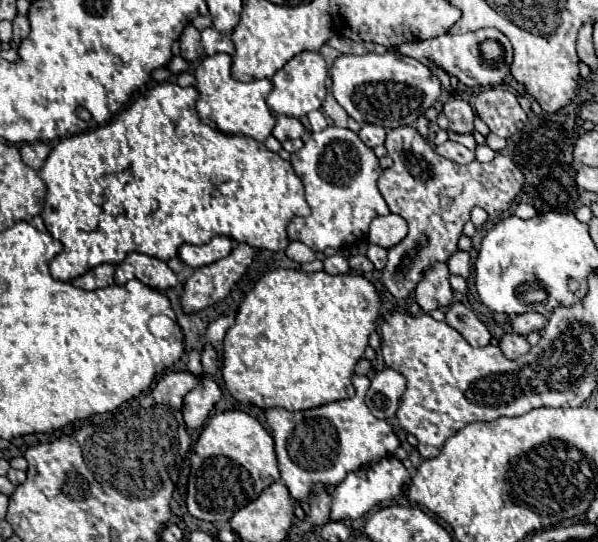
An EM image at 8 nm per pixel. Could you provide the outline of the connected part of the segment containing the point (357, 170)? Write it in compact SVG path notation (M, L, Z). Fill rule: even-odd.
M331 125L319 133L311 133L303 149L291 153L291 165L305 185L305 199L311 207L309 217L291 219L287 227L291 241L301 241L313 251L349 247L367 239L373 217L389 213L377 189L377 179L383 173L379 159L351 129Z

